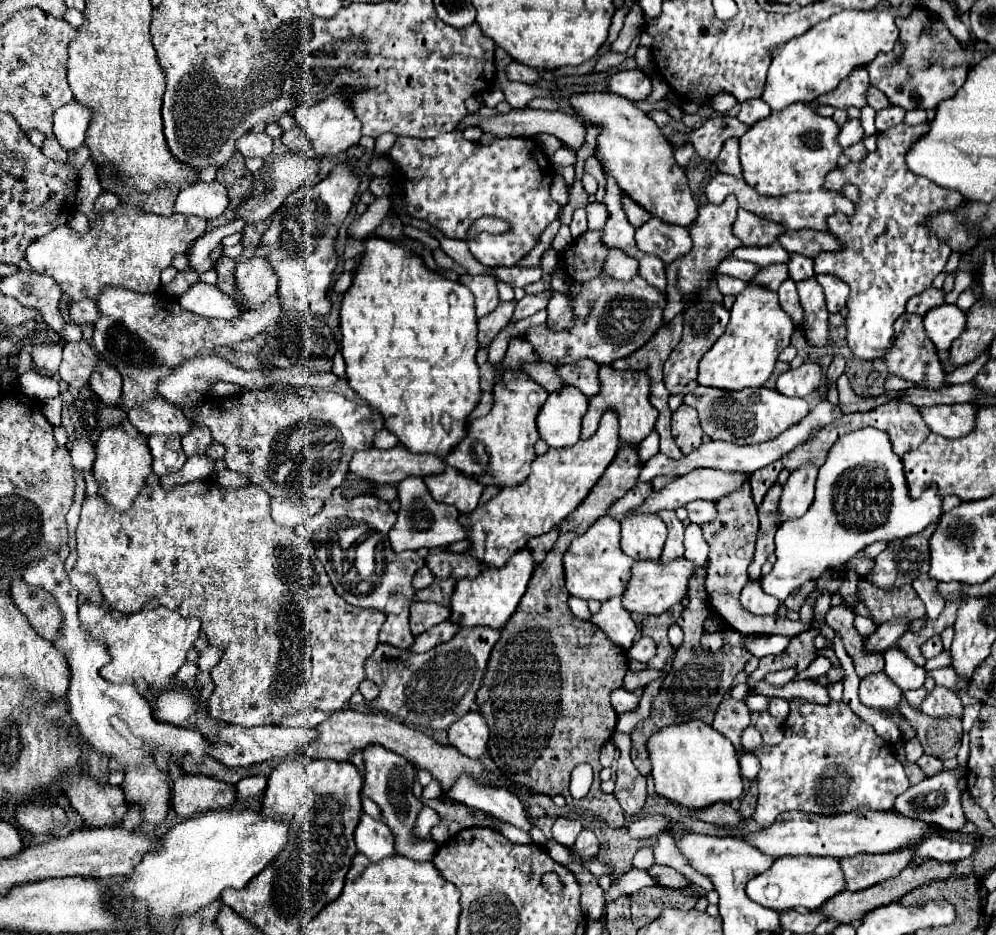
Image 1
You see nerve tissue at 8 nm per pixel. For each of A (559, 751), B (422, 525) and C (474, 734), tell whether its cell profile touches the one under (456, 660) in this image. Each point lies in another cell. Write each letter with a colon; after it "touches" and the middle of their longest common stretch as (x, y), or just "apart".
A: touches (485, 668)
B: apart
C: touches (457, 720)

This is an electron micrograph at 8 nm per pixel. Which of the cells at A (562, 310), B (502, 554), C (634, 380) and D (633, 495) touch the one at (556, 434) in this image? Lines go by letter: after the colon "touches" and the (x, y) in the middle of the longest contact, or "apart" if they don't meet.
A: apart
B: touches (564, 447)
C: touches (582, 419)
D: apart

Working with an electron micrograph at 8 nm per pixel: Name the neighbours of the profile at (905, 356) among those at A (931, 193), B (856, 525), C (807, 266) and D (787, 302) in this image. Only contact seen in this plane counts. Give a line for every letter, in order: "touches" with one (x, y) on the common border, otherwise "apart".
A: touches (892, 336)
B: apart
C: apart
D: apart

